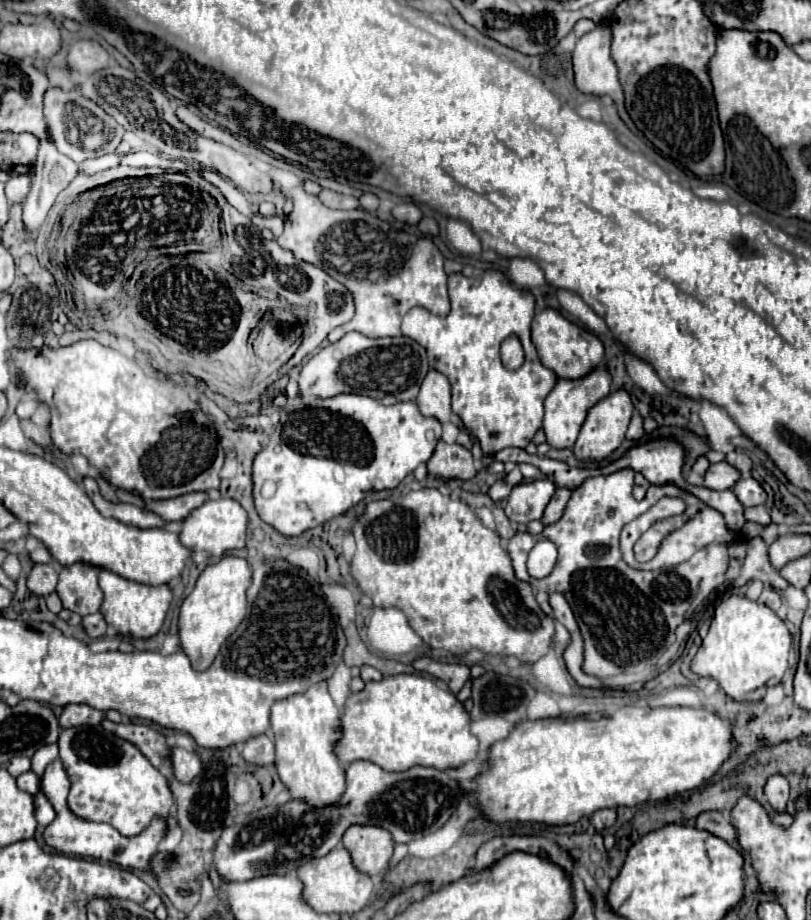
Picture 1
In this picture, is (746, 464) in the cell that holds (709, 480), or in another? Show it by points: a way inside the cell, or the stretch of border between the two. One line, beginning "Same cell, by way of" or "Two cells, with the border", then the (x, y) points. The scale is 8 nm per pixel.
Two cells, with the border (725, 460), (730, 465), (736, 467), (738, 471), (740, 471), (741, 478)

